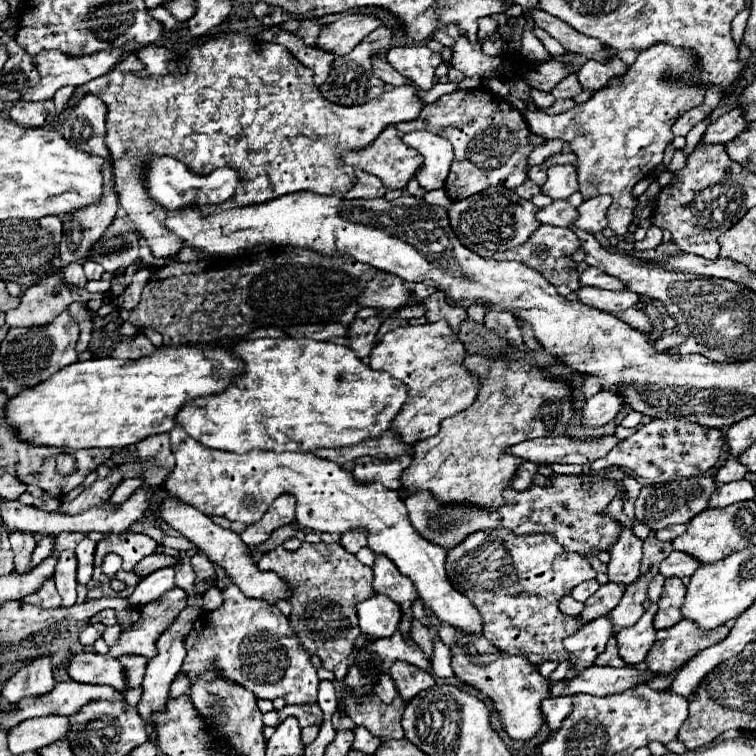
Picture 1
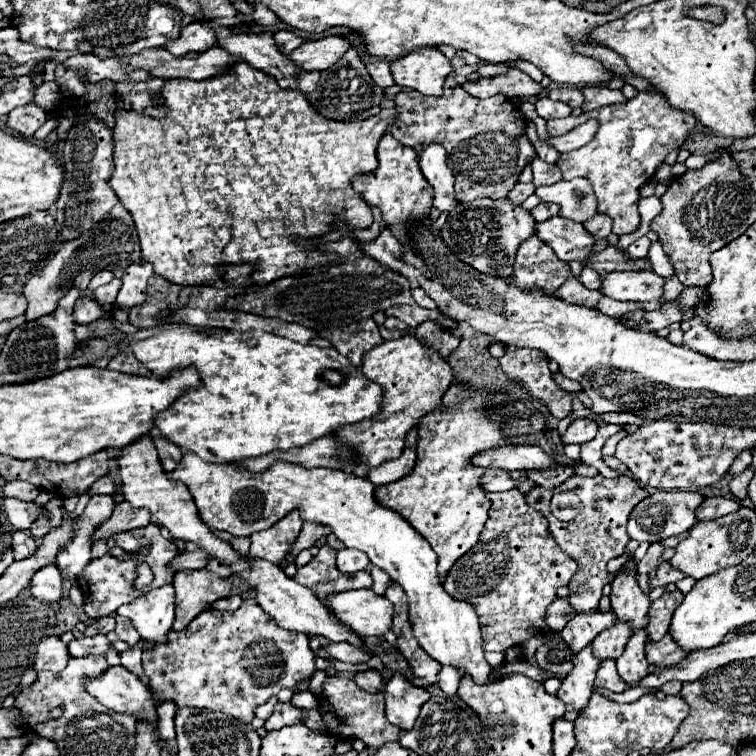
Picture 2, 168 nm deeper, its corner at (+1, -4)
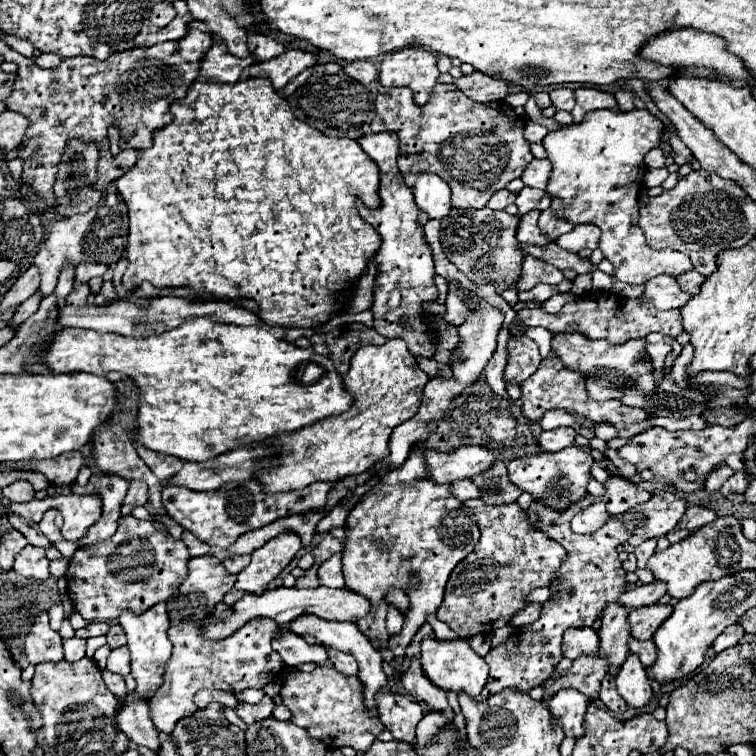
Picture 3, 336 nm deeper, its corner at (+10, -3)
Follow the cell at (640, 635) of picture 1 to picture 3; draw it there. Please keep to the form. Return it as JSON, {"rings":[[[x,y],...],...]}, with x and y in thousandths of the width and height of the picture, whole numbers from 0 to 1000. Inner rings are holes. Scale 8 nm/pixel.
{"rings":[[[831,866],[825,880],[820,882],[820,890],[815,893],[815,909],[817,917],[825,922],[825,927],[839,935],[849,938],[860,930],[862,925],[862,909],[854,896],[854,885],[849,882],[847,872],[841,866]]]}

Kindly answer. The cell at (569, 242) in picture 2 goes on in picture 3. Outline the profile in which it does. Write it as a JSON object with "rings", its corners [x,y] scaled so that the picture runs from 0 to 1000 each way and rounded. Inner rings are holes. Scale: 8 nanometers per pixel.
{"rings":[[[698,279],[688,284],[688,295],[683,306],[683,316],[688,321],[704,321],[704,324],[728,321],[728,316],[712,306],[712,287],[714,287],[714,279]]]}

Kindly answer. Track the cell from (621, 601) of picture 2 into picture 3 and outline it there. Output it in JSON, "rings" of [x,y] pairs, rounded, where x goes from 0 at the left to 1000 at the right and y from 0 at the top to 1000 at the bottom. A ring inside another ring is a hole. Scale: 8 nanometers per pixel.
{"rings":[[[807,798],[796,813],[796,829],[791,835],[794,843],[794,861],[791,866],[804,874],[804,890],[815,893],[820,888],[820,877],[831,869],[831,806],[820,803],[817,798]]]}

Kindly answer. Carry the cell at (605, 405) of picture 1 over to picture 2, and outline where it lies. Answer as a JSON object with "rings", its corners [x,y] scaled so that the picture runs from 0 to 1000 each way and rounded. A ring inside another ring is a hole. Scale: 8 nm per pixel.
{"rings":[[[779,550],[779,553],[763,553],[755,558],[755,563],[750,566],[750,571],[745,574],[745,585],[753,587],[771,587],[771,585],[779,585],[787,579],[792,569],[792,558],[787,550]]]}

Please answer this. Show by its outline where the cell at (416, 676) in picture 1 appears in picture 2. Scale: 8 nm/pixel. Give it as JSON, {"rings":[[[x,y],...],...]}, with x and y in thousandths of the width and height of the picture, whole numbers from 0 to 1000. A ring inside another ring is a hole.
{"rings":[[[522,889],[520,897],[509,905],[507,921],[512,952],[533,966],[544,966],[554,947],[557,931],[567,926],[570,918],[565,915],[565,910],[544,905],[530,889]]]}

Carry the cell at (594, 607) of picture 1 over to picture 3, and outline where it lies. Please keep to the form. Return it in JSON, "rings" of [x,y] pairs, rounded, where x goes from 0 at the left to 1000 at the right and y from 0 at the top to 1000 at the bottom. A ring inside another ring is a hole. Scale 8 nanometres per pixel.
{"rings":[[[751,832],[743,848],[743,864],[749,872],[759,874],[767,866],[788,866],[791,864],[791,840],[786,832]]]}

